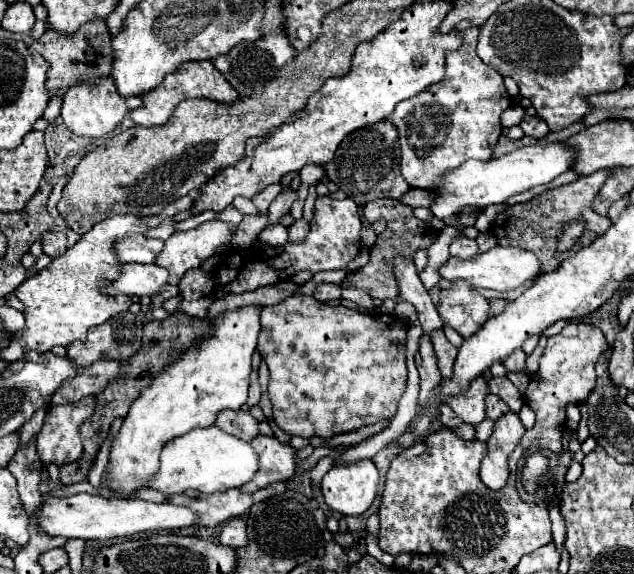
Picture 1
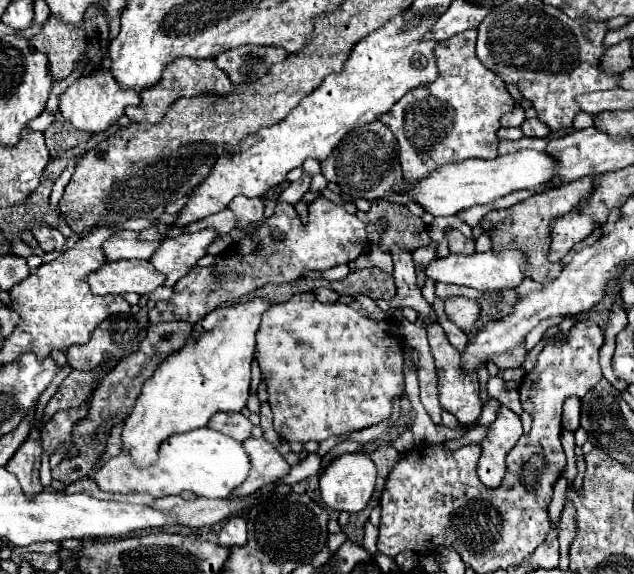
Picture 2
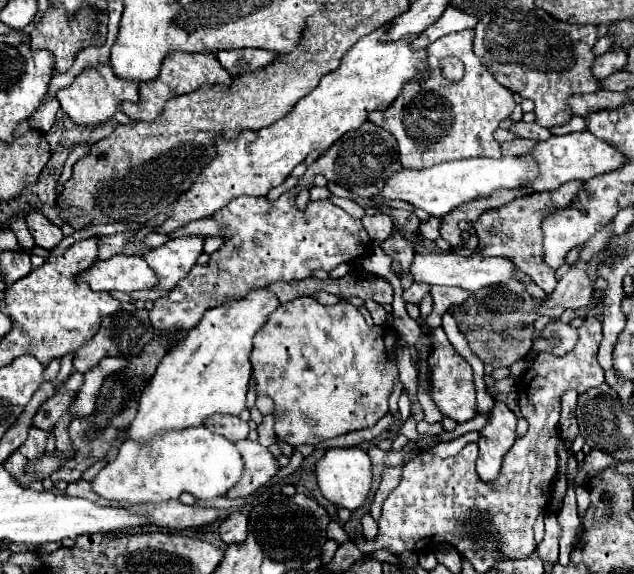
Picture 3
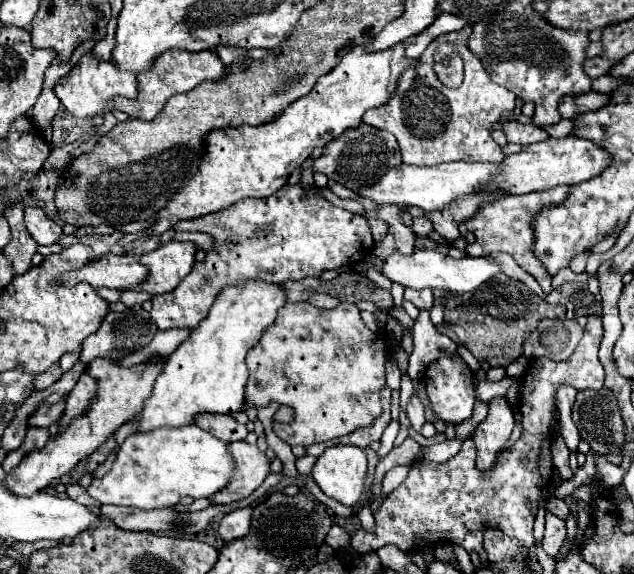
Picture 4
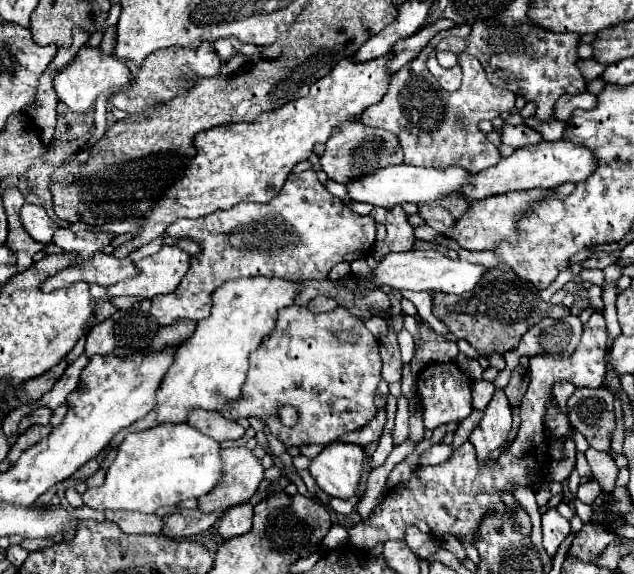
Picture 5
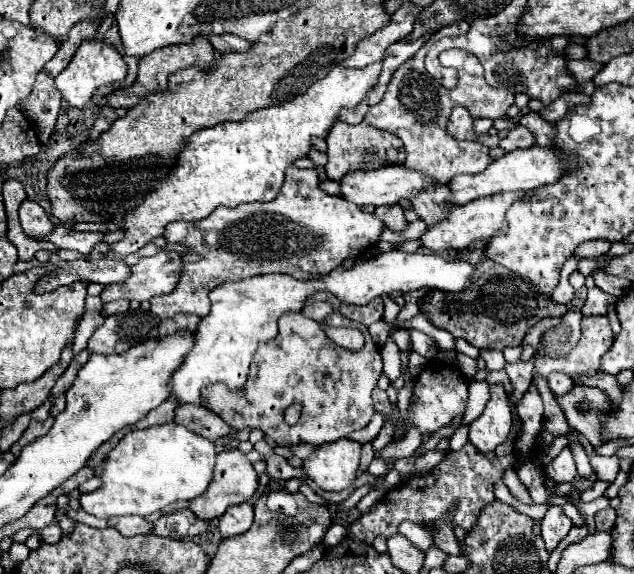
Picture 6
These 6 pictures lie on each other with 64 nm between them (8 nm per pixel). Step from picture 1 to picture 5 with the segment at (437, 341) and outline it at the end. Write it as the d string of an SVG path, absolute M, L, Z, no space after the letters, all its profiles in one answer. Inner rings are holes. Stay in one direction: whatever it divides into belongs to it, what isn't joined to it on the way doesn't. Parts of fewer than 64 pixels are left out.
M438 362L428 364L426 372L418 376L418 400L422 408L422 420L426 430L434 430L440 424L464 420L472 414L472 396L470 396L472 380L458 368L456 362Z

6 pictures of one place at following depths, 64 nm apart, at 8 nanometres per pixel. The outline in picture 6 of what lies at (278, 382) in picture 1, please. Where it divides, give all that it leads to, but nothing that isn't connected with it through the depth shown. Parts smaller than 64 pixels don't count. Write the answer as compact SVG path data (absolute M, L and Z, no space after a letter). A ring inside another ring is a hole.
M302 312L284 314L278 322L278 336L258 346L242 396L236 398L236 390L220 392L220 386L212 384L202 390L206 408L218 414L234 432L242 432L244 428L260 428L278 446L300 442L320 446L326 442L336 442L350 432L364 428L374 416L372 390L376 388L382 372L378 346L370 338L366 326L348 322L346 318L342 318L342 314L334 312L324 322L328 326L358 328L366 338L364 348L360 352L352 352L346 348L336 348L332 352L332 340L324 334L324 324L304 318ZM294 402L302 404L302 416L294 426L290 426L284 422L284 410Z

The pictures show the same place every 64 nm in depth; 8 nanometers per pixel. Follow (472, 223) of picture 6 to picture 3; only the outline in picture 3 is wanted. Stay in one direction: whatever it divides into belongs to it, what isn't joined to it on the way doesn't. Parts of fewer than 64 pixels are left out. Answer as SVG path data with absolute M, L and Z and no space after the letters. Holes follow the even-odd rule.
M568 182L552 192L534 192L522 198L516 198L500 208L486 210L474 224L480 244L480 254L484 256L508 256L518 264L518 268L528 274L546 294L556 288L556 272L542 258L542 230L540 222L562 208L568 208L572 198L578 194L582 182Z

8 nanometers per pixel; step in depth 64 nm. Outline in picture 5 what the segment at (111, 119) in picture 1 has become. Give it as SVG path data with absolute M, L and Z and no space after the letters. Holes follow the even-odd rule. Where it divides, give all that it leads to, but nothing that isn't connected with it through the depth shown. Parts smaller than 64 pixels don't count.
M82 46L72 64L68 64L54 78L54 90L58 98L74 112L86 112L94 106L100 92L118 92L130 86L130 70L114 54L104 54L98 46Z

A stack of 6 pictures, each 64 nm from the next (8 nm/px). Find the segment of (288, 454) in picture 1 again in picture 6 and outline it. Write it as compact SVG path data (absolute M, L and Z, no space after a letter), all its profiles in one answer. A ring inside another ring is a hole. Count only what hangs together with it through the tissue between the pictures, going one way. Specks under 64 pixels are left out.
M230 450L230 452L220 452L216 458L216 466L214 466L214 474L212 474L212 482L208 486L208 490L200 496L194 498L190 502L190 510L204 522L210 522L218 516L222 516L226 512L228 506L246 502L254 496L258 488L258 474L254 472L250 460L240 452L240 450Z

